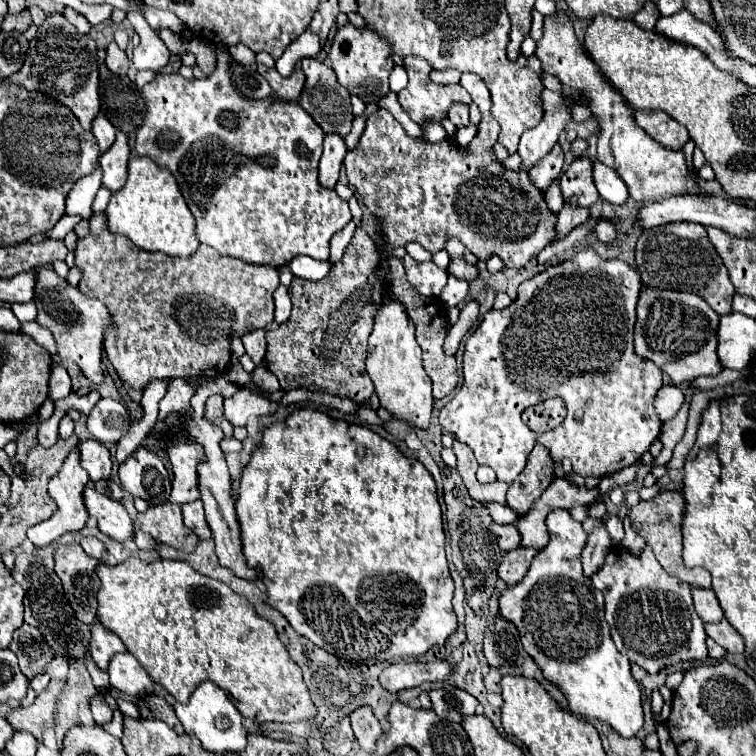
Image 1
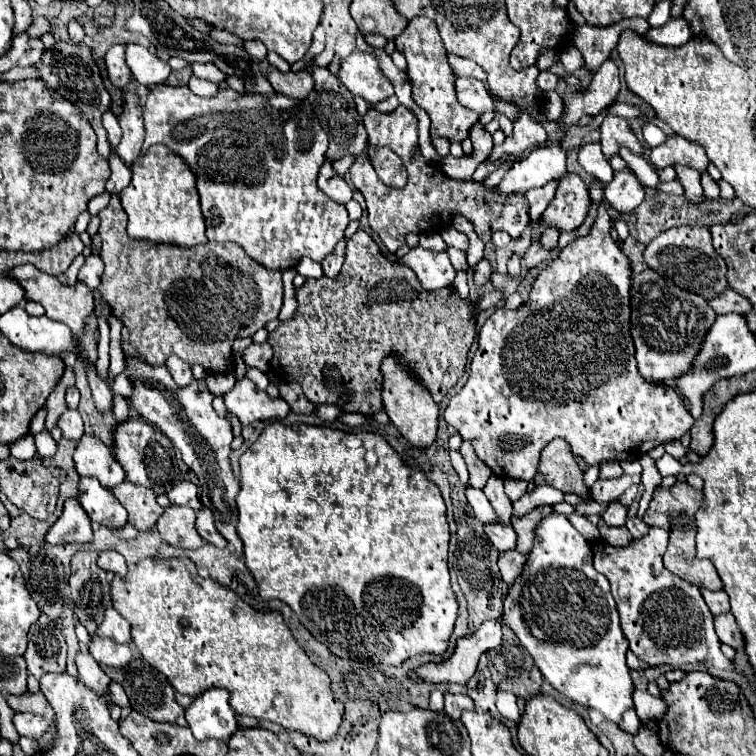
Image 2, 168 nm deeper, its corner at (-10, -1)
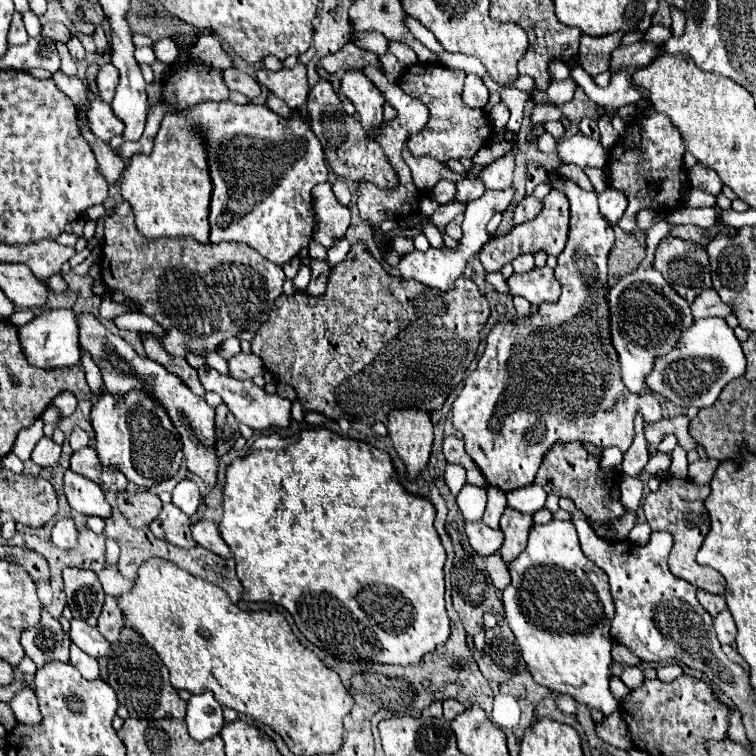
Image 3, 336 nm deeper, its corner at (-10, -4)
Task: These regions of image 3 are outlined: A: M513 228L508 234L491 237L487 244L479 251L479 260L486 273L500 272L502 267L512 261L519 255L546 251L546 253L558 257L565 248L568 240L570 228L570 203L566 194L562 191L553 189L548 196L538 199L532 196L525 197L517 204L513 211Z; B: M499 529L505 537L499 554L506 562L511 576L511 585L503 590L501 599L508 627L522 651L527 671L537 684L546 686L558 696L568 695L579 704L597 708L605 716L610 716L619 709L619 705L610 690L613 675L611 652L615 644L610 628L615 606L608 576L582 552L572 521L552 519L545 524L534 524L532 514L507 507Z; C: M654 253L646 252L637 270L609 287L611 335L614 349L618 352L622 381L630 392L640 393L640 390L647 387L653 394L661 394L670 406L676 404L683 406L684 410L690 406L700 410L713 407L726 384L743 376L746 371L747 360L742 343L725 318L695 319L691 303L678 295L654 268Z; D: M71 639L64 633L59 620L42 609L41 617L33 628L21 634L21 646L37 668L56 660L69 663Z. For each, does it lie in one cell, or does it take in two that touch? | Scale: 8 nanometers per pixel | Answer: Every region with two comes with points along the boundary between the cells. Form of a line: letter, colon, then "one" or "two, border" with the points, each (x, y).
A: two, border (542, 199), (542, 206), (538, 215), (531, 220), (515, 225)
B: two, border (533, 523), (529, 529), (525, 547), (512, 561), (506, 564)
C: two, border (695, 319), (681, 334), (676, 346), (656, 361), (652, 371), (645, 380), (647, 386)
D: one

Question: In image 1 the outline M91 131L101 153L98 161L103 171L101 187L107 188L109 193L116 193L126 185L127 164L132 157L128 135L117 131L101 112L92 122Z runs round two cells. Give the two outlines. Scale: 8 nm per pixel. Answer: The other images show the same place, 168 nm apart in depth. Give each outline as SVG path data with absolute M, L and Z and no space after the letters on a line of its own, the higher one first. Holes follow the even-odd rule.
M99 112L91 124L91 131L96 143L99 146L100 153L106 152L110 149L113 142L115 142L117 129L108 120L105 114Z
M117 131L115 142L99 157L103 171L101 187L107 188L109 193L116 193L126 185L127 164L132 157L128 141L128 135Z

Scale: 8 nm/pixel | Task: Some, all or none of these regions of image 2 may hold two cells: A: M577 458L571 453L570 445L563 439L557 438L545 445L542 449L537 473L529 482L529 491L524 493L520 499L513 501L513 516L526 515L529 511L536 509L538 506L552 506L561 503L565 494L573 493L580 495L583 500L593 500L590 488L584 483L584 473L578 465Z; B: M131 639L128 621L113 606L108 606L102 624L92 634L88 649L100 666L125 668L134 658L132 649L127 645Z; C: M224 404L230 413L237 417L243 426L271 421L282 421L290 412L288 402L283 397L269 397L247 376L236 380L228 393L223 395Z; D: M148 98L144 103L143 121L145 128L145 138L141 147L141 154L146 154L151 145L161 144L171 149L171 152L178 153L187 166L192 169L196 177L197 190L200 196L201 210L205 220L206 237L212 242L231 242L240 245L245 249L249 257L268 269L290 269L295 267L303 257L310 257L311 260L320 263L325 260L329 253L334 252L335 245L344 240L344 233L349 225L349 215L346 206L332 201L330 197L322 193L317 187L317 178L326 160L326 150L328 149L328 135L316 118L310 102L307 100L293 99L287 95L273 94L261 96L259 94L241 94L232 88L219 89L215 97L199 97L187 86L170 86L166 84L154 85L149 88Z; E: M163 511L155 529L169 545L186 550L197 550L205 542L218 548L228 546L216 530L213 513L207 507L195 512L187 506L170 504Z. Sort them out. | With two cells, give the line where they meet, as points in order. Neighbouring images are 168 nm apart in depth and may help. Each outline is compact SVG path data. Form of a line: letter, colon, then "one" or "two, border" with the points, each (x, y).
A: two, border (529, 490), (539, 483), (544, 483), (565, 493)
B: two, border (95, 634), (108, 636), (117, 642), (126, 644)
C: one
D: one
E: two, border (197, 512), (194, 519), (194, 527), (205, 541)

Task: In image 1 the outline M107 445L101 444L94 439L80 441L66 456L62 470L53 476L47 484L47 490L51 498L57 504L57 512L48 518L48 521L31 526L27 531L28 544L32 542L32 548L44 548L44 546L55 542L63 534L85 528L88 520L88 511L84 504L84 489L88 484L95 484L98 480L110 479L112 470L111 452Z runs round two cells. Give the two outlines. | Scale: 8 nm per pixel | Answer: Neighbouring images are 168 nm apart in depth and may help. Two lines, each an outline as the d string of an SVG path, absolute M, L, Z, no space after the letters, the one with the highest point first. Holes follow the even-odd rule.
M94 439L80 441L81 464L84 471L88 472L91 483L98 480L110 479L112 470L111 452L107 445Z
M79 445L74 446L72 451L66 456L62 470L53 476L47 484L47 490L51 498L57 504L57 512L48 518L48 521L31 526L27 531L28 544L32 542L32 548L44 548L44 546L55 542L63 534L85 528L88 520L88 511L84 504L84 489L91 483L88 472L84 471L81 464L81 454Z

